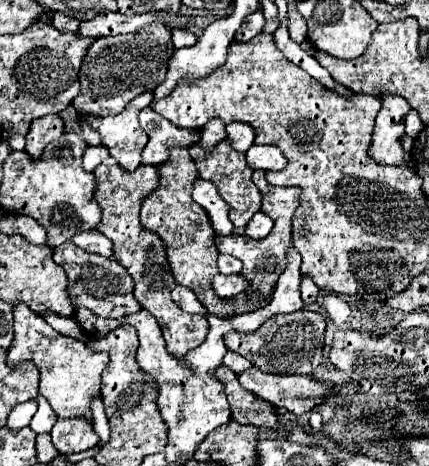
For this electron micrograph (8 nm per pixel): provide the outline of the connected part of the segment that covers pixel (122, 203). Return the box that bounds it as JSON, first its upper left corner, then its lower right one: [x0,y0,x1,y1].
[94,156,208,358]

